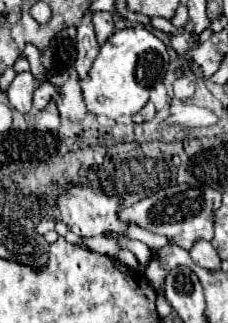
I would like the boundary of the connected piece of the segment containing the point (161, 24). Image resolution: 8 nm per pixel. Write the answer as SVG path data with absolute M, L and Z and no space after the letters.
M155 16L155 18L149 18L151 22L151 26L153 28L157 28L157 30L161 30L161 32L167 32L167 34L171 34L171 32L193 32L193 26L191 26L191 22L185 26L185 28L175 28L169 20L165 20L165 18L159 18L159 16Z

